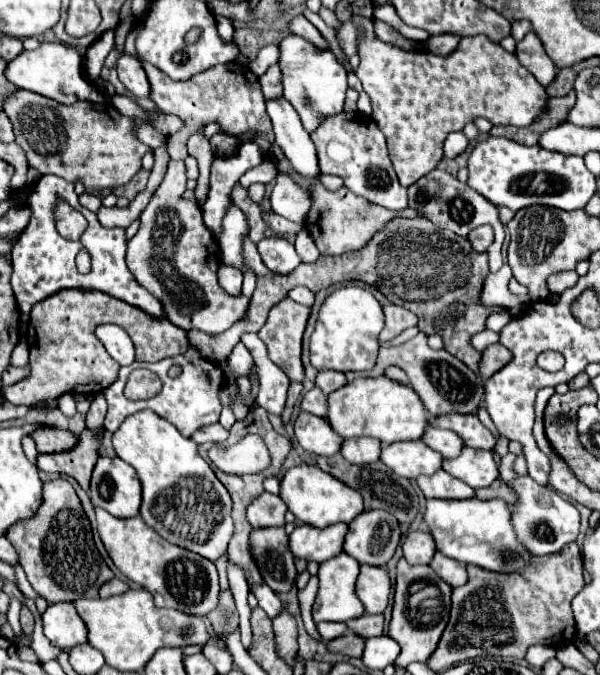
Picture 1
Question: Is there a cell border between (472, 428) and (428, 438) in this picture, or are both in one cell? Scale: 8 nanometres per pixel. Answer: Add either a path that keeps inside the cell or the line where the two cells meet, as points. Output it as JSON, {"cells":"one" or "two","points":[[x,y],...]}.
{"cells":"two","points":[[430,425],[434,427],[449,429],[453,432],[456,432],[463,439],[464,447]]}

